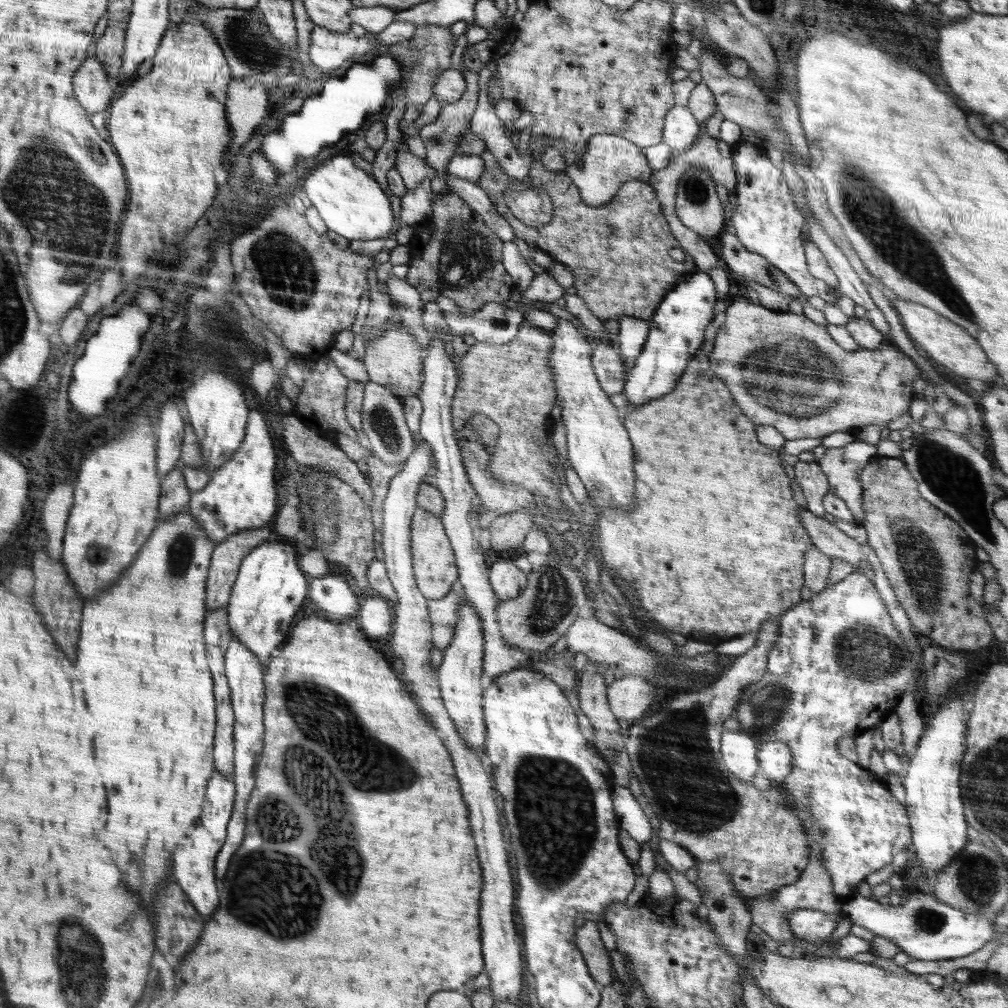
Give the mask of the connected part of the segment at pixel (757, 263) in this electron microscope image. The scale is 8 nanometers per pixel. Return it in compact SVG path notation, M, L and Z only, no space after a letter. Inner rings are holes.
M729 227L722 232L720 240L720 261L724 267L736 273L736 276L772 288L774 292L779 292L790 300L801 298L799 288L782 271L776 269L763 256L746 250Z

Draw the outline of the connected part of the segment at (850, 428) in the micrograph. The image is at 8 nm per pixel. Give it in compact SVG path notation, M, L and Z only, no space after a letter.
M738 300L726 310L726 320L718 328L714 350L709 353L714 370L742 406L755 426L773 426L784 438L819 438L832 432L857 433L870 424L885 426L909 410L915 394L913 384L923 377L915 362L892 344L875 350L848 352L836 344L824 325L803 314L776 314L772 309Z

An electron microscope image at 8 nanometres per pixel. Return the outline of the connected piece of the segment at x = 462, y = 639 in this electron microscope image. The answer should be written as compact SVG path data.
M467 601L459 606L453 639L443 652L442 664L437 670L442 702L466 749L478 755L478 759L486 763L487 754L484 750L486 728L482 712L483 688L481 686L483 636L478 613Z

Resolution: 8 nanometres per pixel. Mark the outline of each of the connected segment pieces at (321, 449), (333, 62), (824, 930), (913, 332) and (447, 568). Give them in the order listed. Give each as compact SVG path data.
M293 413L287 414L284 420L284 429L282 438L290 456L297 460L298 464L308 464L314 468L322 469L323 471L330 471L332 474L340 477L344 482L347 482L360 496L369 507L371 506L372 489L369 481L365 479L357 464L346 456L346 453L330 440L320 438L313 430L304 426L299 418L296 418Z
M314 25L310 40L310 60L321 69L324 76L340 73L343 65L360 59L375 44L370 33L356 38L349 32L340 34L318 25Z
M794 909L789 912L790 930L795 938L803 938L813 946L821 946L837 927L841 912L824 914L819 910Z
M897 298L891 302L891 305L897 311L899 320L911 341L914 341L914 344L933 360L967 379L977 378L987 384L995 380L996 368L986 358L983 348L961 326L920 303L906 302Z
M417 506L411 518L410 530L411 557L417 587L428 600L438 600L451 591L457 579L455 554L444 532L444 525L437 515Z

